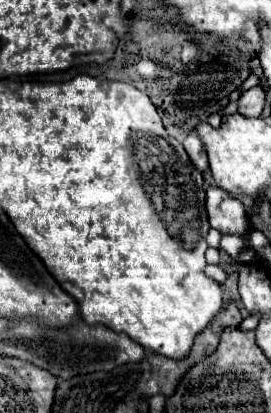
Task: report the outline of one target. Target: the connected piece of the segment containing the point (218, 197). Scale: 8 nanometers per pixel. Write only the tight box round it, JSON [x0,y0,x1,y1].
[206,187,252,237]

